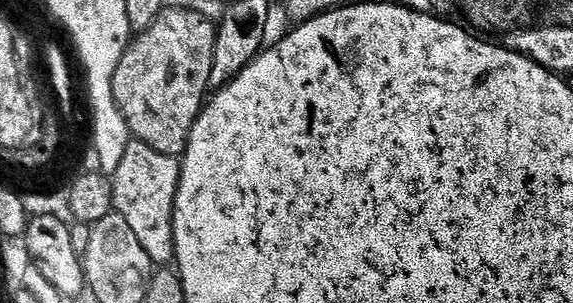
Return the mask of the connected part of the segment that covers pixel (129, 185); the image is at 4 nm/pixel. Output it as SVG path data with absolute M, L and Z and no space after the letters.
M136 140L130 141L119 168L111 175L114 211L127 220L131 232L139 236L139 244L143 244L147 256L151 256L161 268L174 261L173 213L180 175L181 163L178 159L163 156L163 152L155 152L155 148Z

